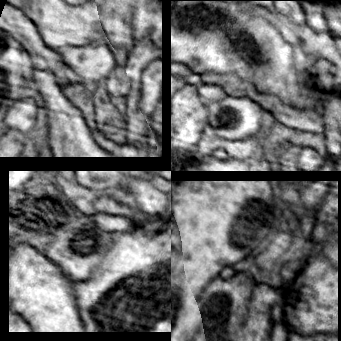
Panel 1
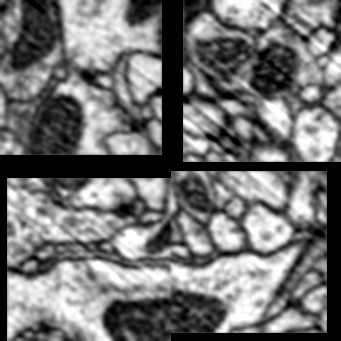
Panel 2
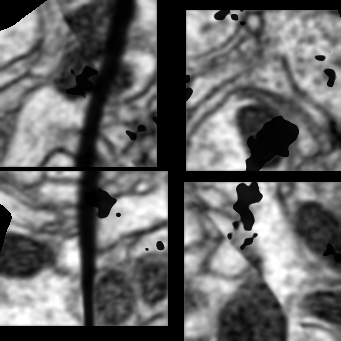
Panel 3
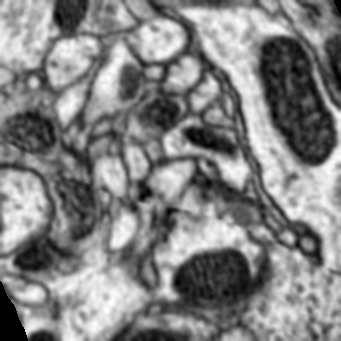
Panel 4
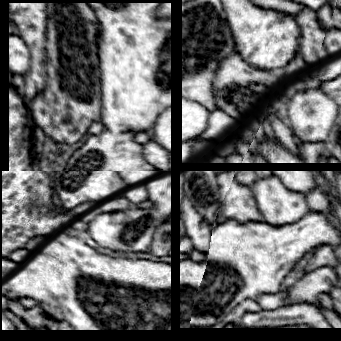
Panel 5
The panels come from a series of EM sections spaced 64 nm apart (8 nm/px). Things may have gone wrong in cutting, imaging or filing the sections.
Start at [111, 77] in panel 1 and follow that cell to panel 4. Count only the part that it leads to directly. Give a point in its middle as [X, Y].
[155, 72]

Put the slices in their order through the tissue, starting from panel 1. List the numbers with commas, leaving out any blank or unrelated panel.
1, 3, 5, 2, 4

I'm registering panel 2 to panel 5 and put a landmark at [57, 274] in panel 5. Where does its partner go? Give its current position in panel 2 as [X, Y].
[84, 300]

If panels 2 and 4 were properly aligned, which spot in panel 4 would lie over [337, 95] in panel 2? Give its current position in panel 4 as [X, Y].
[27, 59]

